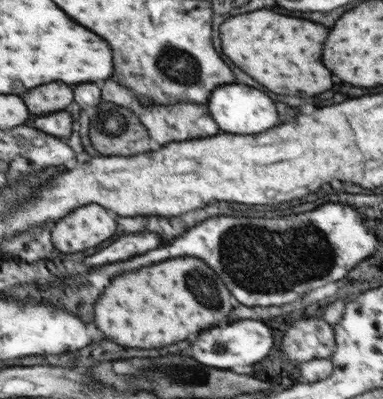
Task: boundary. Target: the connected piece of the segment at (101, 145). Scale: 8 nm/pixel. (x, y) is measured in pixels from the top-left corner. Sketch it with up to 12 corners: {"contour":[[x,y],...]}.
{"contour":[[100,101],[86,112],[99,153],[155,149],[131,109]]}

